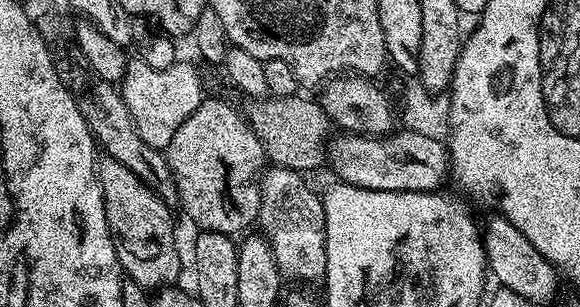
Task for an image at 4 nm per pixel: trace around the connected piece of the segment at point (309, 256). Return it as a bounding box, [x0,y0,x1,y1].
[257,167,327,283]

